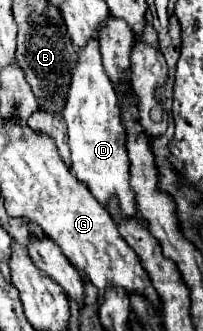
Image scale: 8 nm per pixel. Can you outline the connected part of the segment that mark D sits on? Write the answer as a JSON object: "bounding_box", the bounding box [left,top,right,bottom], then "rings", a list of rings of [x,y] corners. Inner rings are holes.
{"bounding_box":[63,38,139,216],"rings":[[[91,38],[83,48],[77,48],[77,62],[71,68],[71,88],[67,92],[63,118],[69,128],[73,174],[87,184],[89,192],[101,204],[107,204],[111,196],[117,196],[123,214],[137,216],[139,212],[137,212],[135,196],[129,186],[129,158],[125,148],[125,128],[121,124],[121,112],[119,112],[115,88],[107,78],[107,72],[101,62],[97,38]]]}

